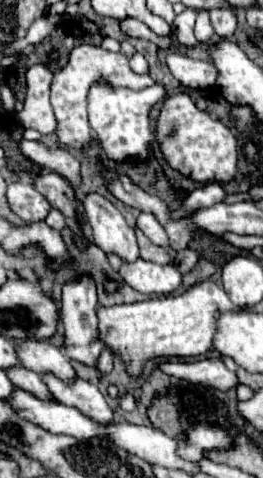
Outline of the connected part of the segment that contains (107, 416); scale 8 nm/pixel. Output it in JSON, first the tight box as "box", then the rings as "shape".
{"box":[42,374,114,424],"shape":[[[42,374],[42,378],[58,402],[80,410],[84,416],[92,418],[94,422],[100,422],[100,424],[114,422],[112,408],[108,406],[106,398],[94,384],[78,378],[74,386],[66,386],[60,378],[54,378],[54,374]]]}

